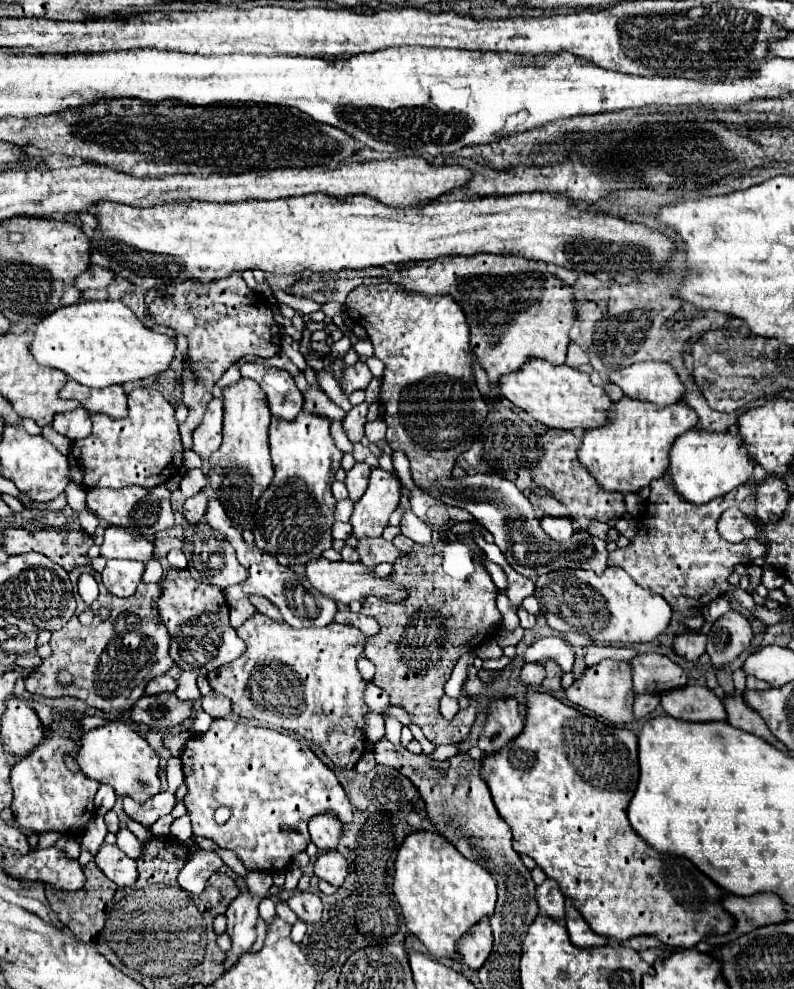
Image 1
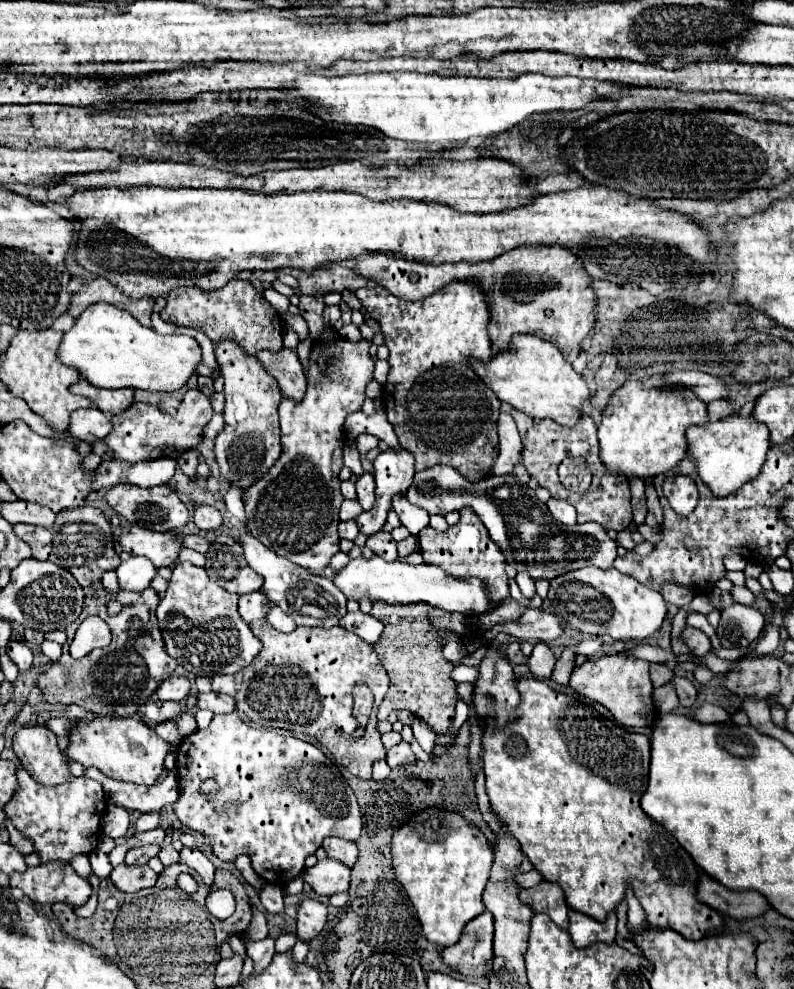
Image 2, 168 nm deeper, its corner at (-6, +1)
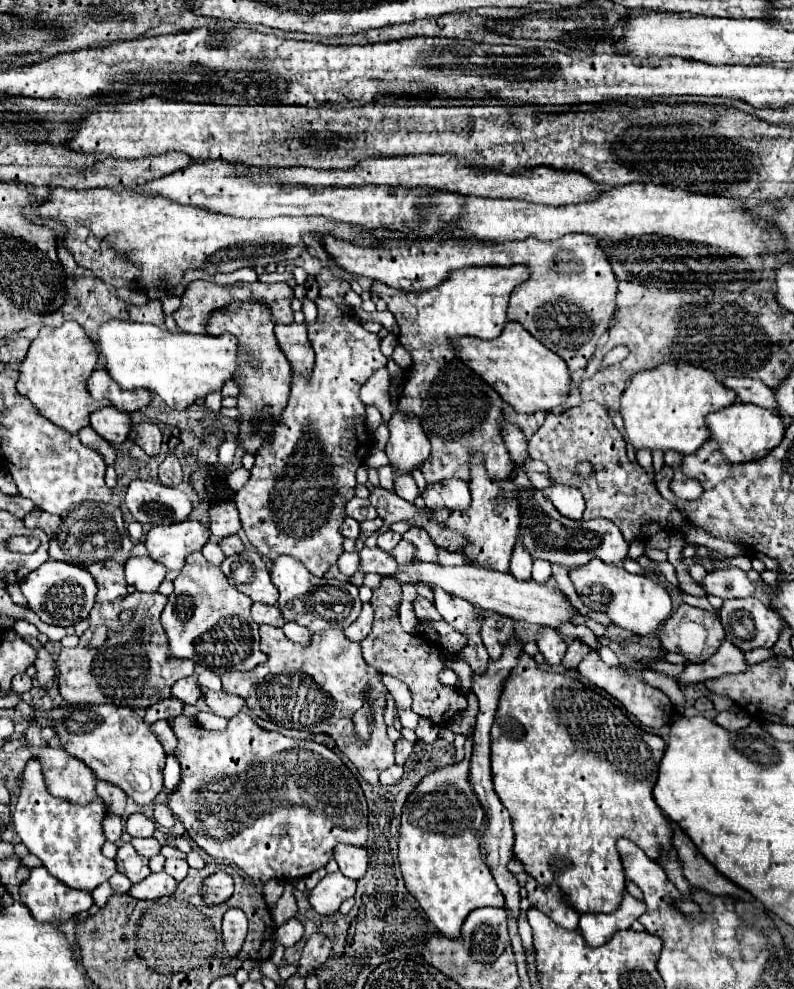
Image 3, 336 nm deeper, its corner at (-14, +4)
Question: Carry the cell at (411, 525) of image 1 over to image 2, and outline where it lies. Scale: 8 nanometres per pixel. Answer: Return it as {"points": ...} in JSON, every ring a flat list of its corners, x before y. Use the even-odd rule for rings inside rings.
{"points":[[394,497,392,509,398,513,400,523,402,523,412,535,418,535,424,527,428,527,428,513,424,513,424,509,412,505,406,497]]}

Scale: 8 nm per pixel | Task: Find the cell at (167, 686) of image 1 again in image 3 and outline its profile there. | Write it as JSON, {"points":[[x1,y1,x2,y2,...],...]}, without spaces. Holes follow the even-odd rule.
{"points":[[190,676,190,678,178,680,172,686,172,696,178,698,178,700,182,700,184,704,196,704,198,698,202,696,202,692,200,692,200,686,196,684,196,680]]}

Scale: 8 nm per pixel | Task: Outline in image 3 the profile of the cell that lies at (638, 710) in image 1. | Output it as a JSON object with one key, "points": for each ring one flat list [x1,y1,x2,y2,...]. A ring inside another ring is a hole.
{"points":[[722,642,720,650,708,658,704,664,688,664,684,674,680,676,680,682,684,684,696,684,696,682,704,682,706,678,718,678,724,674,738,674,748,670,744,652,738,650,736,646,732,646,732,642]]}

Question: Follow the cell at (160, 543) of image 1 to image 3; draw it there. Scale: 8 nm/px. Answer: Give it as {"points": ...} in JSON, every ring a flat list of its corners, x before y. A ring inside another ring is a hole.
{"points":[[228,536,228,538,222,538,220,540,220,546,224,550,226,556,232,556,232,554,238,554,244,550,244,544,240,540,240,536]]}

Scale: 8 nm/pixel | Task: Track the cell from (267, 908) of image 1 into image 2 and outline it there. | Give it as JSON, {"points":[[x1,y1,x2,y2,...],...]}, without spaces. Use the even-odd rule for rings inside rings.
{"points":[[268,935,268,937,262,939,262,941,254,941,254,943,248,943,248,945,246,945,246,951,248,951,248,955,250,955,252,961,254,961,254,971,256,971,256,973,260,973,260,971,272,961,274,943,276,943,276,937,274,937,274,935]]}

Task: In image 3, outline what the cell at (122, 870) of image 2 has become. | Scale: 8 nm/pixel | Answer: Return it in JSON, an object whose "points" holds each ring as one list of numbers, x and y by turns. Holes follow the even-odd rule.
{"points":[[158,872,158,874,150,874,142,882,134,884,130,890,130,896,138,898,138,900,156,900,162,896,172,896,176,892,176,886,178,884,172,876,168,876,166,872]]}

